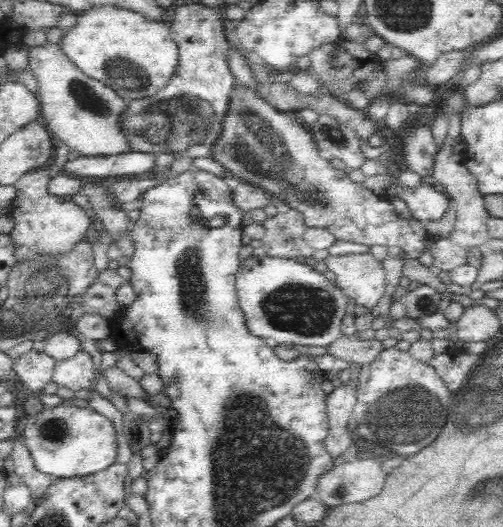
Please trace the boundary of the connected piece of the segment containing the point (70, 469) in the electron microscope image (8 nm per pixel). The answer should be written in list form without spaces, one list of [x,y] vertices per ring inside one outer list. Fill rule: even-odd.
[[[62,404],[27,416],[24,442],[36,468],[54,480],[86,477],[112,466],[118,454],[112,421],[90,407]]]

